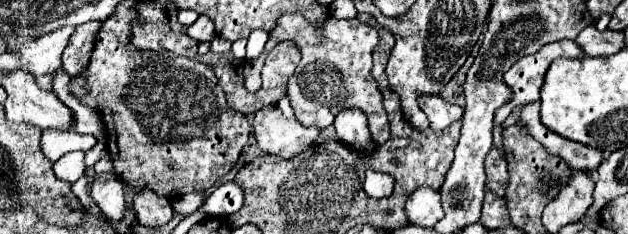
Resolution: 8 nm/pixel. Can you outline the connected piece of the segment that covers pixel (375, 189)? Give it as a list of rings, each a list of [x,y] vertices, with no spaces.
[[[373,169],[365,171],[363,189],[369,197],[373,197],[373,199],[389,197],[393,193],[393,187],[395,187],[395,177],[381,173],[381,171],[373,171]]]

